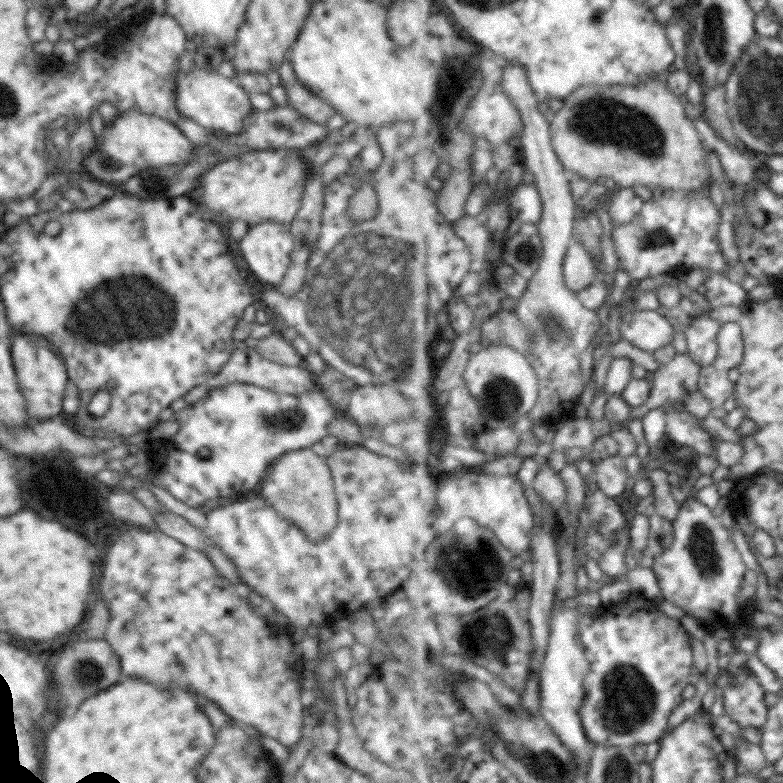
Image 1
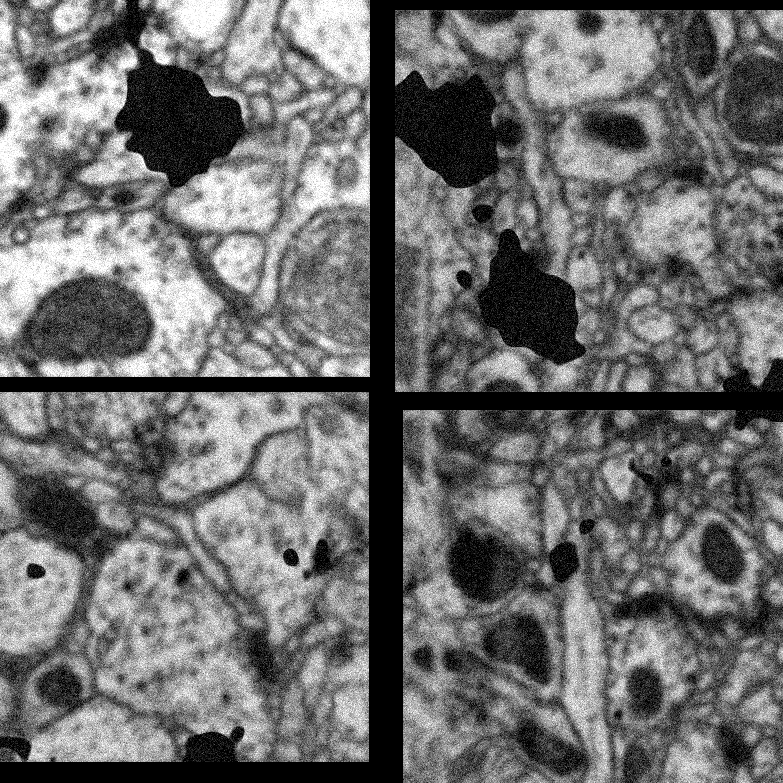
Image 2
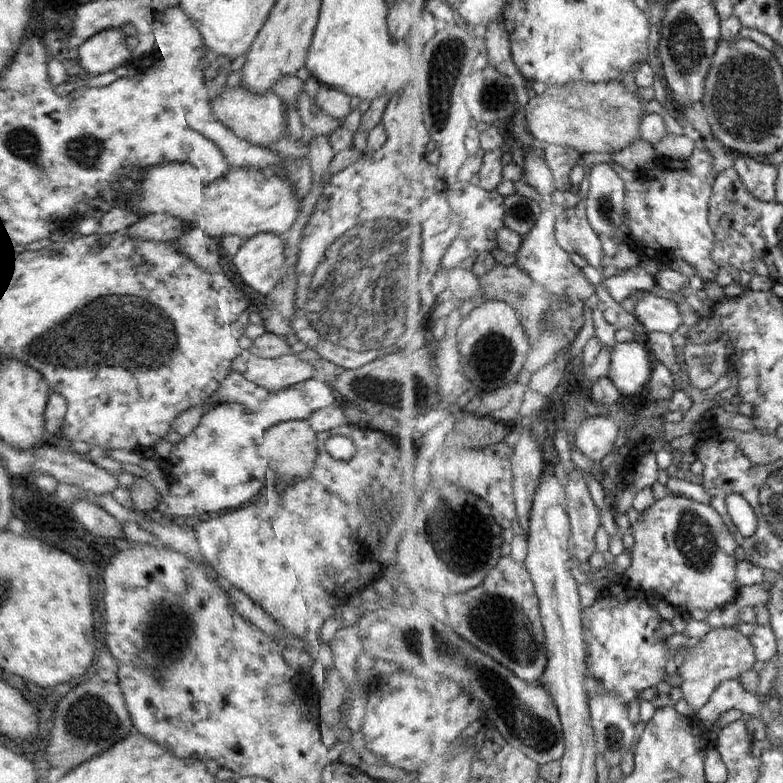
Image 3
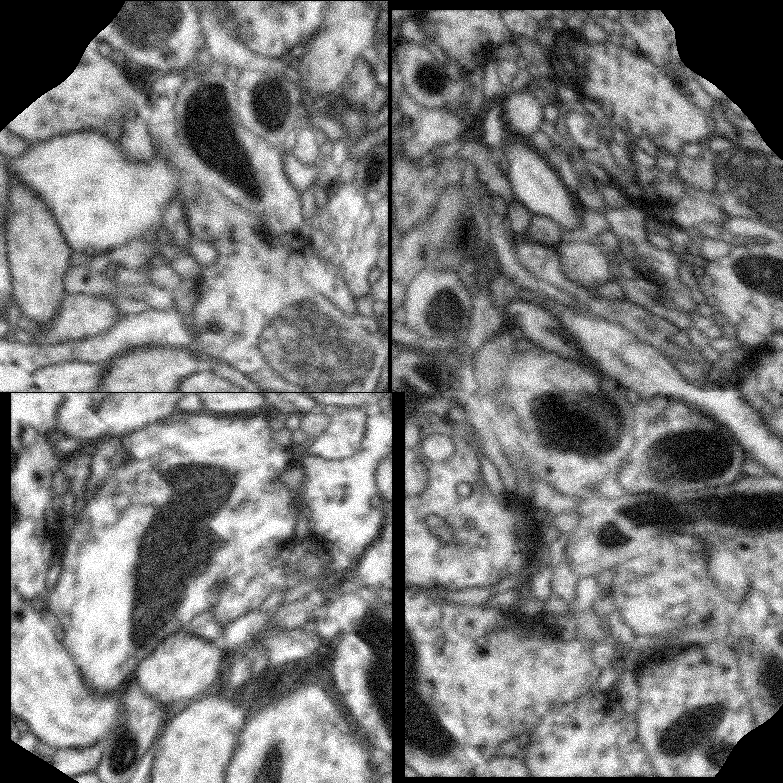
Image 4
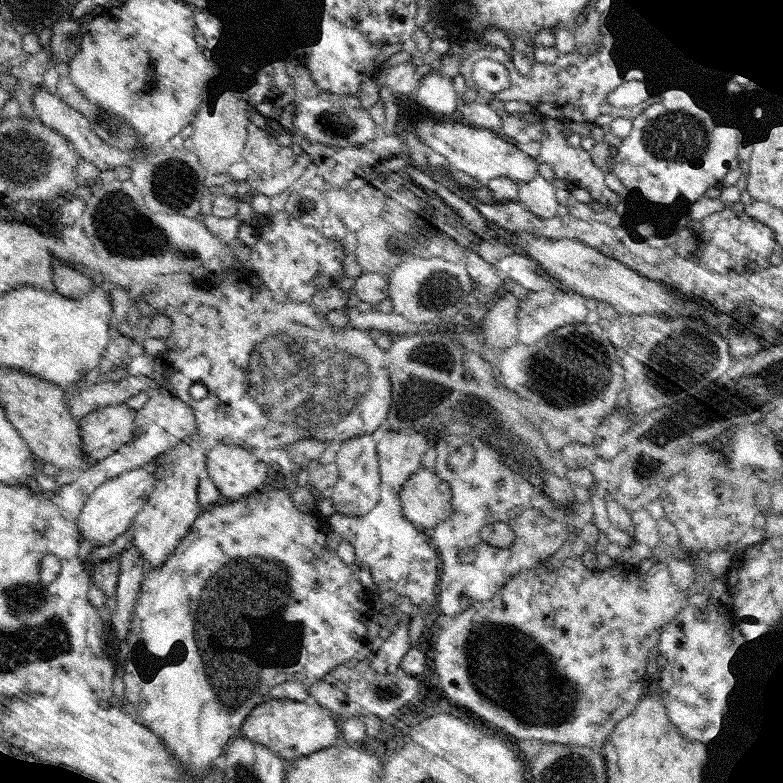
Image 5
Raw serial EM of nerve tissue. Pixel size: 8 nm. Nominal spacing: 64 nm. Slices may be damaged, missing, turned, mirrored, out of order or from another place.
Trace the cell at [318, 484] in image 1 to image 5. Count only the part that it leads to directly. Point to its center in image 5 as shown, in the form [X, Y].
[427, 499]

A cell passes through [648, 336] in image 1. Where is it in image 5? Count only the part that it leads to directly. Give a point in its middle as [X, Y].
[436, 93]

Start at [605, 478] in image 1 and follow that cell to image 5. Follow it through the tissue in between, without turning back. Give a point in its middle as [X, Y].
[538, 193]

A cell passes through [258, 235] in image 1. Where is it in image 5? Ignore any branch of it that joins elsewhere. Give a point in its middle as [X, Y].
[236, 472]

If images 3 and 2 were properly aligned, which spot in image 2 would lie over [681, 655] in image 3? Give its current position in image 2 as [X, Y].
[709, 672]

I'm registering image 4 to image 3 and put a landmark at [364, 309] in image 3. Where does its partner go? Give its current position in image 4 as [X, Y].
[333, 360]

